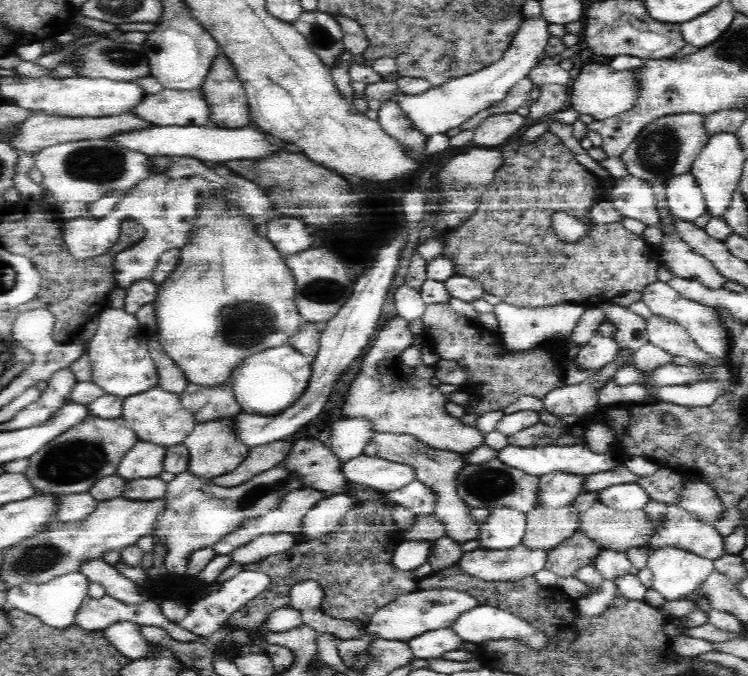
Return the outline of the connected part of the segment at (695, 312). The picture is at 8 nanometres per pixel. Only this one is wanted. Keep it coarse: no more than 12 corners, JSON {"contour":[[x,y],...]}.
{"contour":[[666,282],[648,284],[641,302],[681,324],[708,354],[726,357],[730,334],[712,309]]}

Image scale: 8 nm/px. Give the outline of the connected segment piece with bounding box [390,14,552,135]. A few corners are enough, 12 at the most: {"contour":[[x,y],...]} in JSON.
{"contour":[[524,16],[499,63],[422,94],[396,90],[426,135],[460,127],[504,100],[537,66],[549,38]]}

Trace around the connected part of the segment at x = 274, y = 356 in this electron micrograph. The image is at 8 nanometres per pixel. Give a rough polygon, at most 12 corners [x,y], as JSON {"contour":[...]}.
{"contour":[[290,342],[241,361],[241,410],[272,414],[300,398],[311,358]]}

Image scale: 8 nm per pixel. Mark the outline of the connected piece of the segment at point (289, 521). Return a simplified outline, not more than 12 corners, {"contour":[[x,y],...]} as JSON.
{"contour":[[307,487],[212,546],[228,555],[268,532],[296,534],[306,514],[336,491]]}

